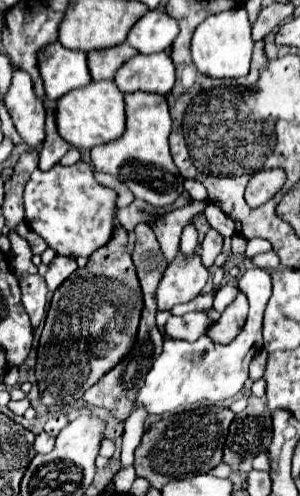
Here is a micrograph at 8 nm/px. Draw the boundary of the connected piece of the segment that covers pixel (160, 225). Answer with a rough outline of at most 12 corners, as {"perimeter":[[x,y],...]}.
{"perimeter":[[194,200],[168,217],[152,229],[170,263],[180,245],[182,229],[207,202]]}

